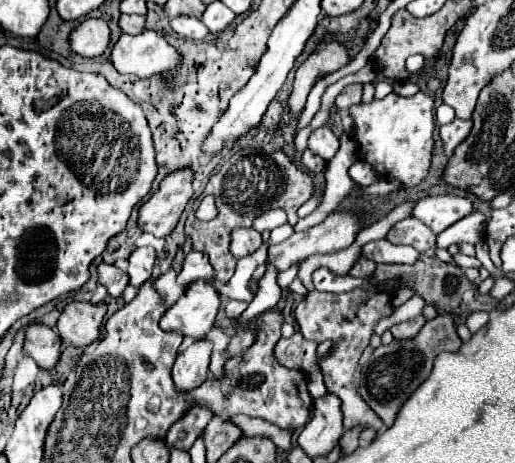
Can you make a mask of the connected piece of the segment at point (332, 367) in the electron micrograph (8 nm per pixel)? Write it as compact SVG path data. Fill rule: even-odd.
M354 289L350 293L320 293L310 291L296 307L296 321L300 325L300 333L312 341L334 341L334 351L320 363L320 371L324 375L326 389L340 397L342 413L344 413L344 429L352 429L356 425L372 425L376 421L376 413L356 395L352 387L352 377L358 365L362 351L366 349L374 325L392 313L390 295L382 289L374 291L360 291Z

